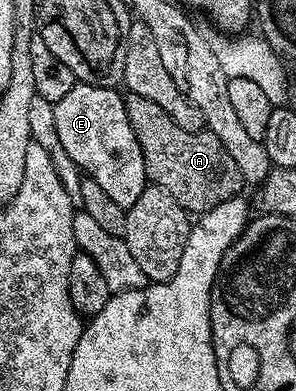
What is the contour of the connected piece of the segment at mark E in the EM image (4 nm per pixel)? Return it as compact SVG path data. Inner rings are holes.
M75 82L72 93L60 97L60 101L53 104L55 111L56 134L64 152L78 166L85 178L97 181L104 188L104 193L116 201L116 205L127 208L136 205L140 193L148 186L146 170L144 169L144 153L140 153L140 145L136 141L136 133L128 121L125 98L117 95L114 87L98 87L94 83Z

